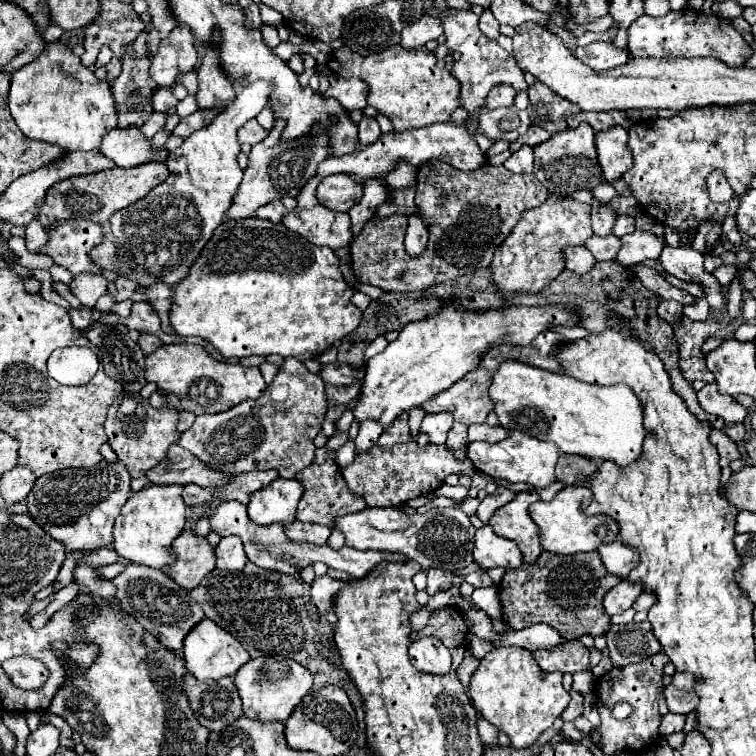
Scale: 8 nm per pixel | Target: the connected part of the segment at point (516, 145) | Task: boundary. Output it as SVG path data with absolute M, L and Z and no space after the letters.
M530 127L522 137L518 138L516 141L510 143L509 149L512 153L516 152L522 145L530 145L530 147L536 147L544 141L550 139L550 133L540 129L540 127Z

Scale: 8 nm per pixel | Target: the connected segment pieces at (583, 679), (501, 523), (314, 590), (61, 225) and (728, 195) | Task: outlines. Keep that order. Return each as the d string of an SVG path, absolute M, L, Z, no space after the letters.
M581 671L576 672L572 675L573 677L573 685L572 688L581 694L585 694L591 691L591 687L593 690L593 685L595 684L595 677L592 672L589 671Z
M518 493L514 501L498 509L490 519L494 533L516 541L518 549L522 551L524 563L530 565L536 563L536 559L544 551L540 545L540 529L528 515L528 507L538 499L538 493Z
M322 575L322 577L316 577L310 587L310 597L312 597L314 605L330 623L336 623L336 613L332 609L332 597L338 589L342 589L346 585L348 585L348 581L336 581L328 575Z
M54 221L48 227L48 241L40 247L38 253L52 257L56 265L66 267L72 275L100 275L102 269L98 269L96 263L90 259L90 251L102 243L102 237L102 227L94 221Z
M714 171L708 177L708 193L710 193L710 199L716 201L716 203L728 203L734 197L734 191L728 185L728 181L726 181L722 171L718 171L718 173Z

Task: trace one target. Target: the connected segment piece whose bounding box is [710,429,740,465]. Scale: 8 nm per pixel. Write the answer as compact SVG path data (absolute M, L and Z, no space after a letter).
M712 429L712 431L710 431L710 441L712 441L712 445L716 445L716 449L718 449L720 465L730 465L734 459L740 459L740 453L738 453L736 443L732 443L730 437L728 437L724 431Z

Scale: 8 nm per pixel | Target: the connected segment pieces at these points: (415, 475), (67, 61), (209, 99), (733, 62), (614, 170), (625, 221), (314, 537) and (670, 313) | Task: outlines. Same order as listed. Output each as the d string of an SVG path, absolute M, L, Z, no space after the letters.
M406 415L396 417L396 425L392 425L392 429L384 429L372 449L356 453L354 463L342 469L352 493L364 497L368 507L402 507L406 501L438 489L452 473L474 475L474 467L472 463L456 461L444 445L428 443L426 447L418 447L418 443L410 437Z
M48 43L44 53L12 75L10 111L20 131L34 141L58 145L66 151L96 151L104 133L118 127L116 103L106 81L98 81L68 45Z
M206 45L206 55L202 59L202 65L198 67L198 107L200 109L212 109L212 107L228 107L234 97L236 89L224 73L220 73L220 59L216 57L216 49Z
M690 9L672 11L664 17L642 15L628 27L628 51L632 57L714 57L728 67L740 67L750 59L752 49L740 37L740 33L718 15L694 13Z
M612 127L596 133L598 163L602 177L612 183L632 167L632 151L628 149L628 133L624 127Z
M620 215L616 219L616 225L614 225L614 235L616 237L624 237L626 233L632 233L636 227L634 227L634 217L628 217L628 215Z
M304 521L286 523L284 529L286 529L286 535L288 535L292 541L298 541L298 543L324 545L326 539L328 539L328 535L330 535L330 529L328 529L328 527L318 525L318 523L304 523Z
M660 301L658 309L656 309L658 317L662 317L668 325L676 325L682 319L682 305L678 305L676 301Z

